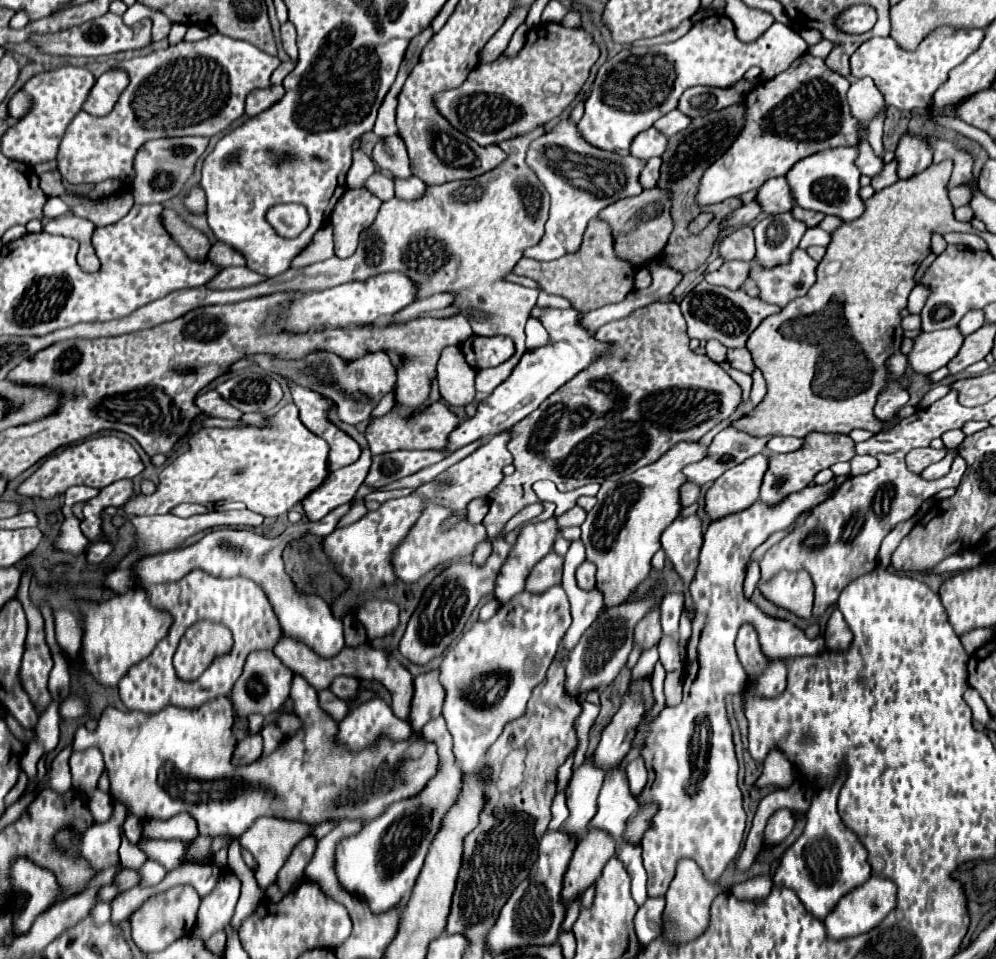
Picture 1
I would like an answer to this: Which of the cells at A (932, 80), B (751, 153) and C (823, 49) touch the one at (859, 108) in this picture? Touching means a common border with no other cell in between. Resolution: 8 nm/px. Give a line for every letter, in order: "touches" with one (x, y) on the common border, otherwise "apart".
A: touches (874, 85)
B: touches (850, 110)
C: apart

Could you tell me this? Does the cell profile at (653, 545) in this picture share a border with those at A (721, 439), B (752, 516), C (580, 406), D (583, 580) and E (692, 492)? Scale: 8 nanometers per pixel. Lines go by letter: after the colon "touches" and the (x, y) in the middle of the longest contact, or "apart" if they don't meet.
A: touches (692, 463)
B: apart
C: touches (649, 463)
D: touches (595, 571)
E: touches (679, 495)

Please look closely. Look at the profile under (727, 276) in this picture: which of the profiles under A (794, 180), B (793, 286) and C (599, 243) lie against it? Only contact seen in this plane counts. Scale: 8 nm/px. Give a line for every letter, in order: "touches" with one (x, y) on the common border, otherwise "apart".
A: apart
B: touches (747, 271)
C: apart

